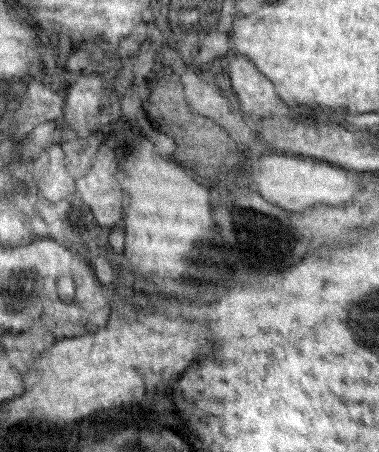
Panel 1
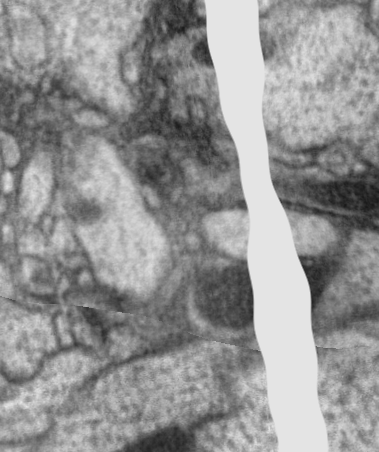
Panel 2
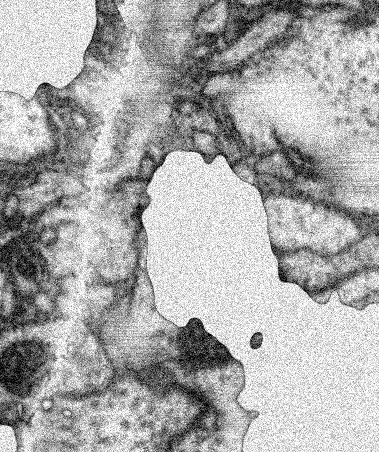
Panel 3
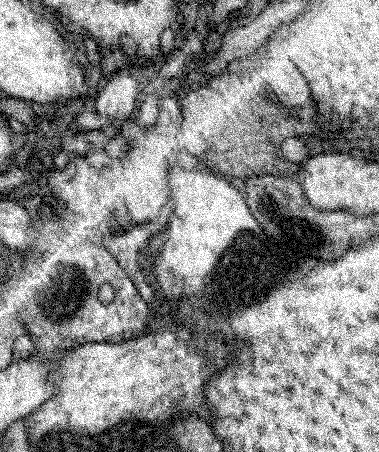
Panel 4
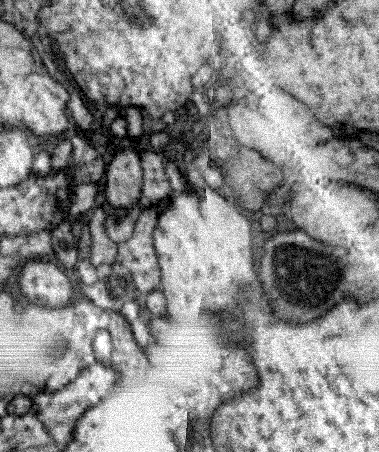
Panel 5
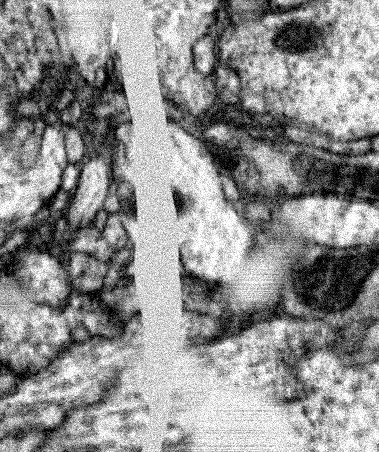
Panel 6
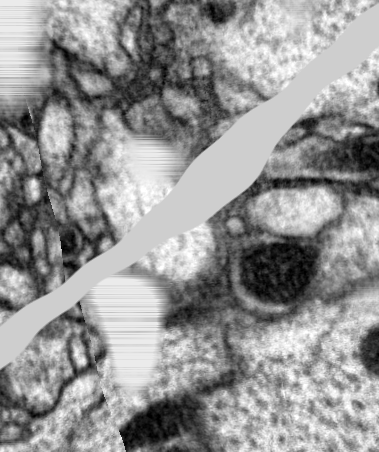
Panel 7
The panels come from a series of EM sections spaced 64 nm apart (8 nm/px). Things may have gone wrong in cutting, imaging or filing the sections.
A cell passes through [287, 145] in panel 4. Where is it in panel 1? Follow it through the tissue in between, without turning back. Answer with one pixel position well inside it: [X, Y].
[203, 100]

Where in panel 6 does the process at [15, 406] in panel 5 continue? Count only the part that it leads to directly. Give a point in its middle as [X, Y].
[1, 385]

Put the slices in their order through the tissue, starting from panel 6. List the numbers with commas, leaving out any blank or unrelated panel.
6, 2, 7, 5, 1, 3, 4

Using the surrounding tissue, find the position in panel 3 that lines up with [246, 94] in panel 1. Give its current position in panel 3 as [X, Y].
[246, 134]

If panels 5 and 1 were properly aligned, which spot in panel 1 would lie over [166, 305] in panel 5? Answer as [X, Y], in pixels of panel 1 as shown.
[127, 240]

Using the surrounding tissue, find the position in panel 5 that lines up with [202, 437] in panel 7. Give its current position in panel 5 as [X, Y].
[226, 450]

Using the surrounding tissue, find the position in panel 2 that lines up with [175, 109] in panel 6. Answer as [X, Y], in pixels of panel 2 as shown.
[97, 117]

